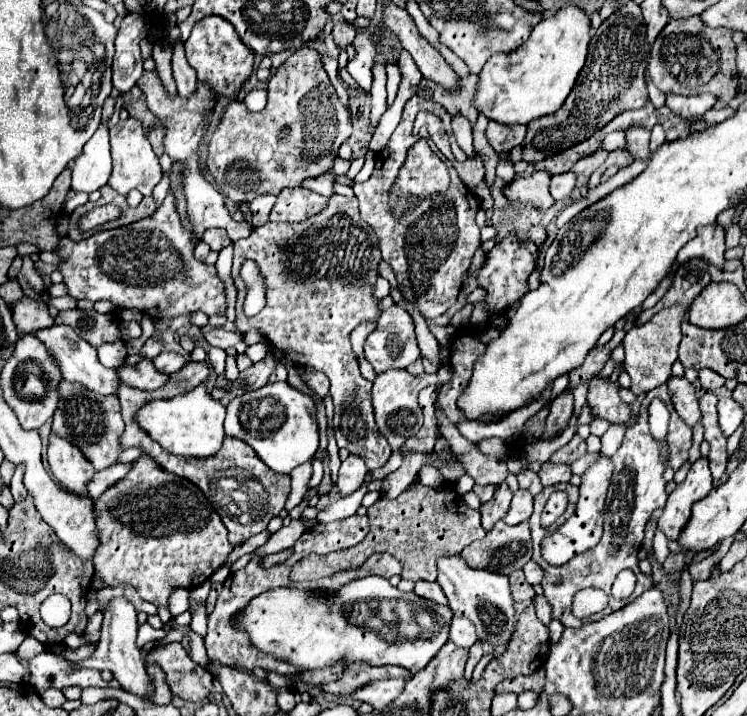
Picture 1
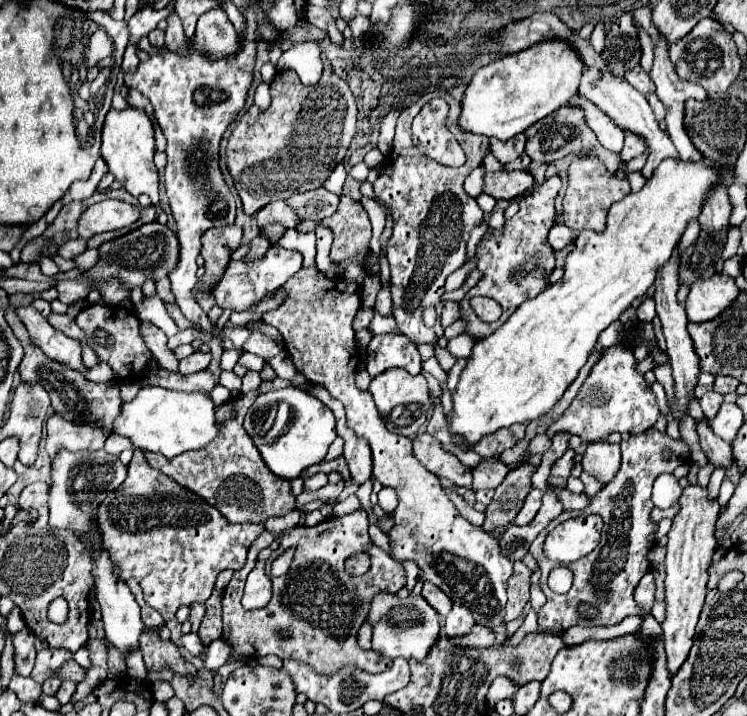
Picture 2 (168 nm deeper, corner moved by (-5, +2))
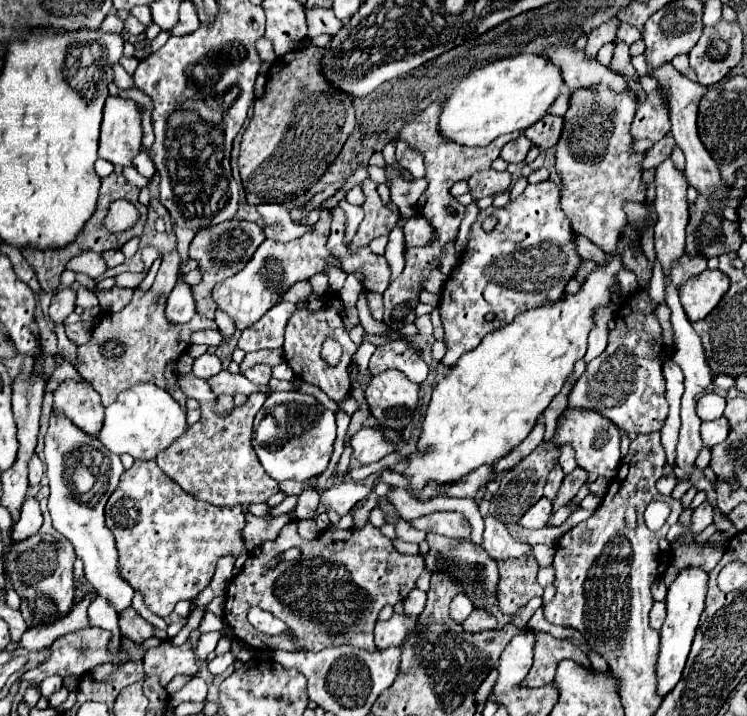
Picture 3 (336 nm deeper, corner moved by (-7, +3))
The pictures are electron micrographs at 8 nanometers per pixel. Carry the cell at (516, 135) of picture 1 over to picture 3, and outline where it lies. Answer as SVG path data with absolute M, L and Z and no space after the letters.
M522 134L518 140L512 140L512 142L508 142L508 144L502 148L500 158L506 160L506 162L520 164L520 162L524 162L524 158L526 158L530 146L532 146L532 142Z

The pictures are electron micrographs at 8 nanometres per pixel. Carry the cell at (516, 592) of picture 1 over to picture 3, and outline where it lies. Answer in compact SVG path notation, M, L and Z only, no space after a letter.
M526 552L520 558L498 560L498 608L502 614L516 614L522 606L528 604L530 598L542 596L544 588L536 582L538 562L532 552Z

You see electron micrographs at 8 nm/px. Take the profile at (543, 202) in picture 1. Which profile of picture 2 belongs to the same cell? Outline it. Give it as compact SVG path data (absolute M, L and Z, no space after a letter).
M496 171L484 175L484 193L494 199L512 201L534 187L534 177L528 171Z

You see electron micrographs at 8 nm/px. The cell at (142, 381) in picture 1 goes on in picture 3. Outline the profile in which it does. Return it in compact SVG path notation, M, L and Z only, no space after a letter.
M222 370L218 376L212 376L212 380L208 380L210 390L218 396L218 394L254 394L254 392L262 392L262 394L272 394L270 386L260 386L260 384L252 384L244 374L230 374L228 370Z

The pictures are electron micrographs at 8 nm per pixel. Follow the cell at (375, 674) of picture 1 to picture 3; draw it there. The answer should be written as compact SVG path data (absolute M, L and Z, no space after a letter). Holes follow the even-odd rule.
M288 522L276 540L266 540L254 548L238 576L232 578L226 592L226 622L236 632L238 640L258 650L310 650L318 652L330 646L364 646L376 650L370 636L380 610L386 604L402 602L416 586L416 578L424 570L424 558L400 554L392 540L378 528L366 524L360 530L324 532L316 540L302 540L296 524ZM288 548L300 548L300 556L292 562L282 562L274 570L264 570L264 564ZM252 606L272 612L284 620L290 634L264 636L250 626L246 614Z

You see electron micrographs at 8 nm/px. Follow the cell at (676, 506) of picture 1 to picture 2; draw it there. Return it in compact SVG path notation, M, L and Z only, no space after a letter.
M688 485L680 497L680 511L672 521L672 529L668 533L666 547L666 619L662 623L664 649L668 659L668 669L674 675L680 665L686 661L688 651L694 639L694 627L698 623L698 615L706 597L706 581L708 581L708 565L712 553L716 549L714 537L714 521L718 517L720 505L718 499L710 499L708 487Z

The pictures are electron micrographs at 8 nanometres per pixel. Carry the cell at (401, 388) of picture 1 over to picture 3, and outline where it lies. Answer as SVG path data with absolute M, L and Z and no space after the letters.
M400 370L382 372L368 384L366 402L380 424L404 428L418 404L418 384L410 382Z

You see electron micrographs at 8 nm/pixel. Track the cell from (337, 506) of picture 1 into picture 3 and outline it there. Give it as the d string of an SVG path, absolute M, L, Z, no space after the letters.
M414 588L408 598L404 600L404 614L408 616L418 616L424 610L426 604L426 592L422 592L418 588Z

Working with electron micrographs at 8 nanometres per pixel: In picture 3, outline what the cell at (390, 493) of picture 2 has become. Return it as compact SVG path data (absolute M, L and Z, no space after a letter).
M400 518L398 524L396 524L396 534L398 534L400 540L416 542L416 544L420 544L420 542L426 538L426 532L418 532L418 530L414 530L414 528L412 528L408 522L404 522L402 518Z

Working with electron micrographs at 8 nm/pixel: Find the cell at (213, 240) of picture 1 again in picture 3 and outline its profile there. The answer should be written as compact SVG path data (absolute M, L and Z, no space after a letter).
M228 220L228 222L222 222L222 224L216 224L212 228L202 228L190 248L188 248L188 256L194 258L198 262L198 270L202 272L202 280L192 286L192 296L194 296L194 302L196 302L196 312L202 312L206 314L208 318L214 318L214 312L216 312L216 302L212 300L212 288L228 278L228 276L234 276L236 272L240 272L248 260L254 256L256 248L266 240L264 236L264 230L254 224L254 222L246 222L246 220Z

